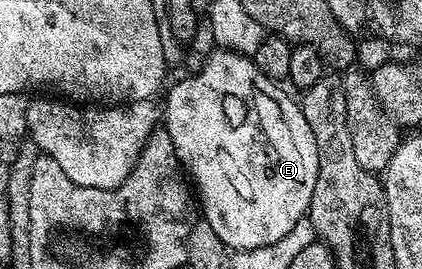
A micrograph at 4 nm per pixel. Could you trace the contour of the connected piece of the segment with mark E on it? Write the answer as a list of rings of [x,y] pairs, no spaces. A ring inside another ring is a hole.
[[[216,50],[212,52],[197,73],[185,75],[184,78],[185,80],[178,81],[168,92],[166,131],[168,137],[174,142],[174,150],[178,154],[185,173],[194,185],[195,195],[196,192],[200,195],[200,204],[204,207],[202,219],[210,222],[210,226],[214,226],[214,234],[218,234],[218,238],[222,238],[222,242],[230,250],[270,246],[278,242],[278,238],[286,238],[286,234],[294,230],[296,223],[307,217],[310,198],[314,194],[314,182],[318,178],[318,146],[314,142],[314,134],[310,134],[310,126],[306,126],[306,118],[299,103],[295,99],[292,101],[280,89],[283,87],[277,81],[266,78],[266,74],[259,72],[247,55],[240,55],[236,51]]]

